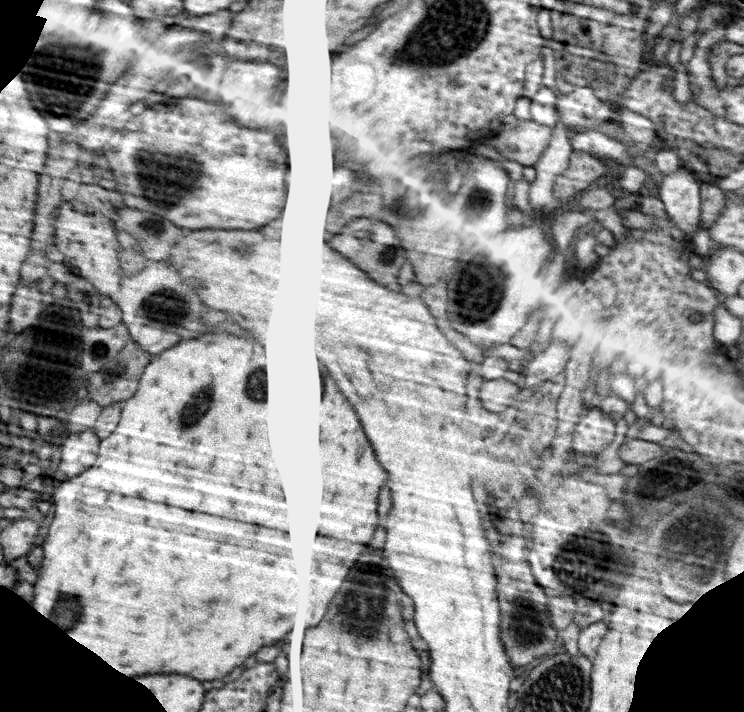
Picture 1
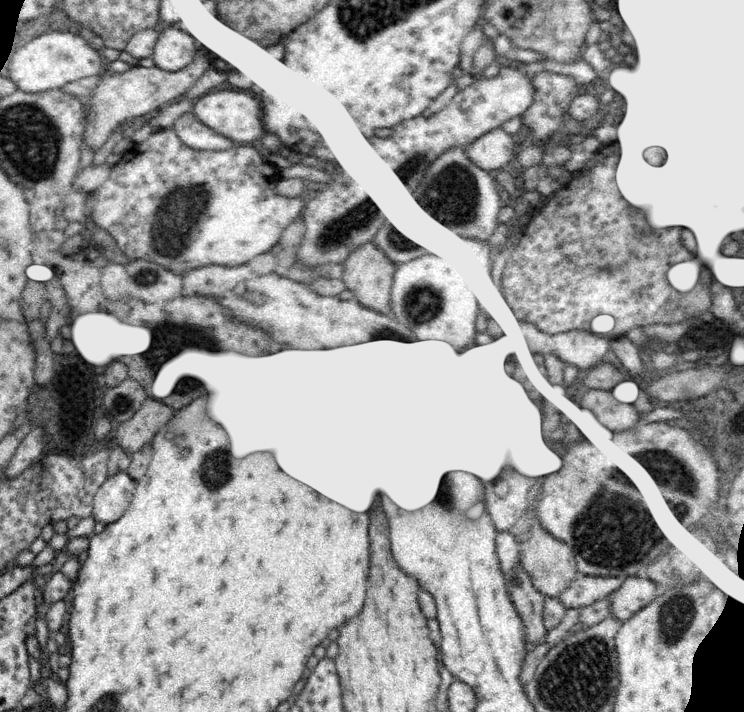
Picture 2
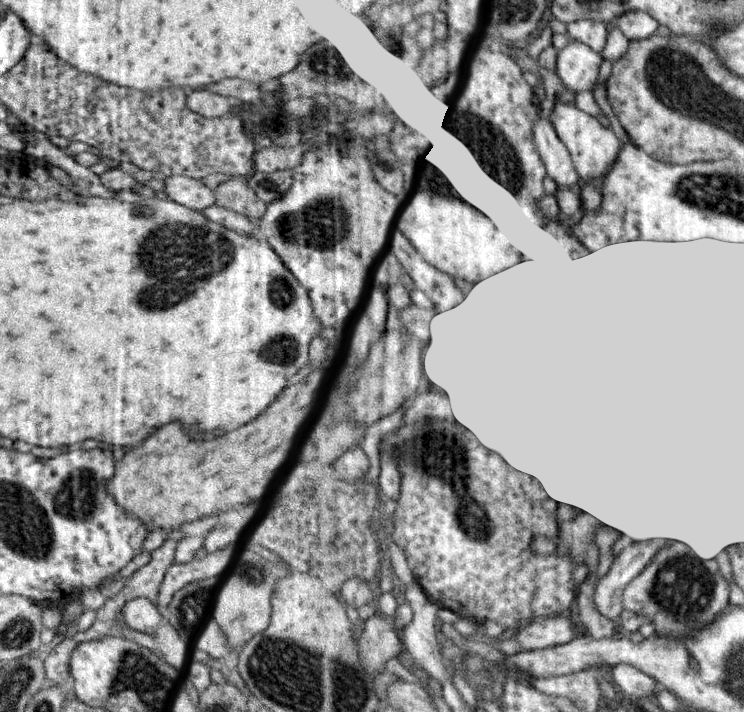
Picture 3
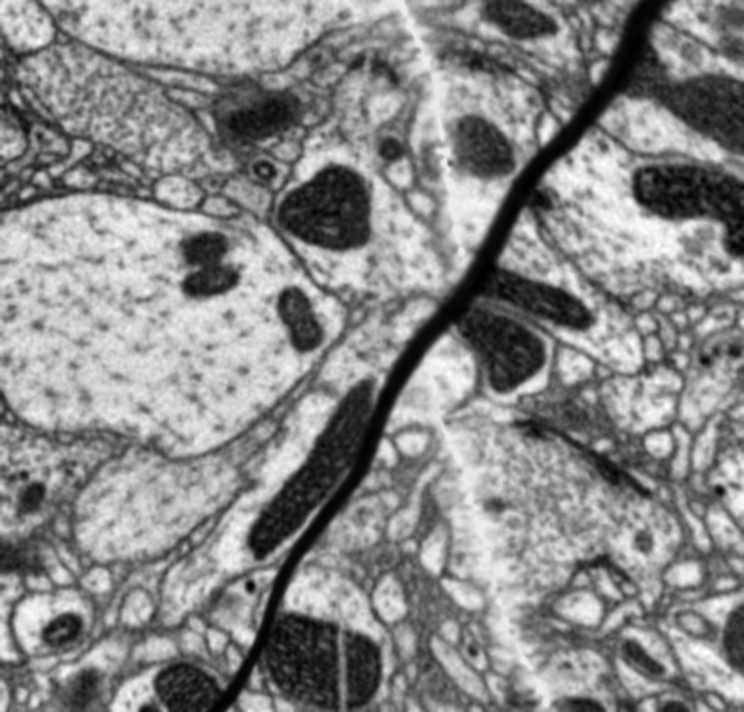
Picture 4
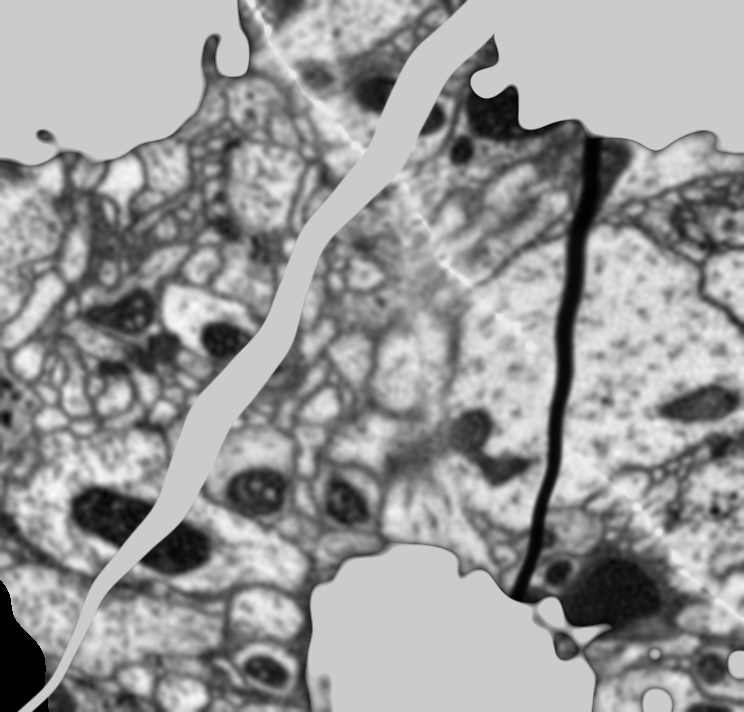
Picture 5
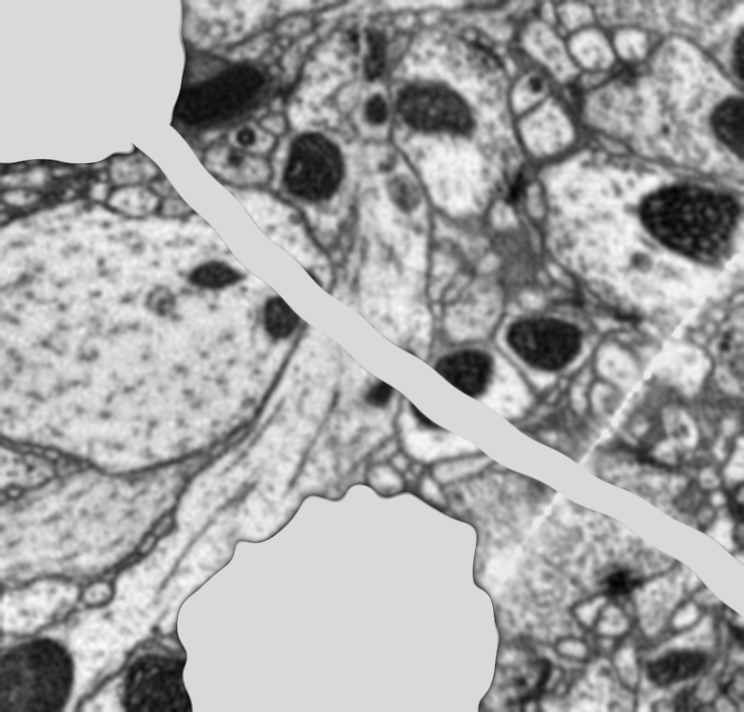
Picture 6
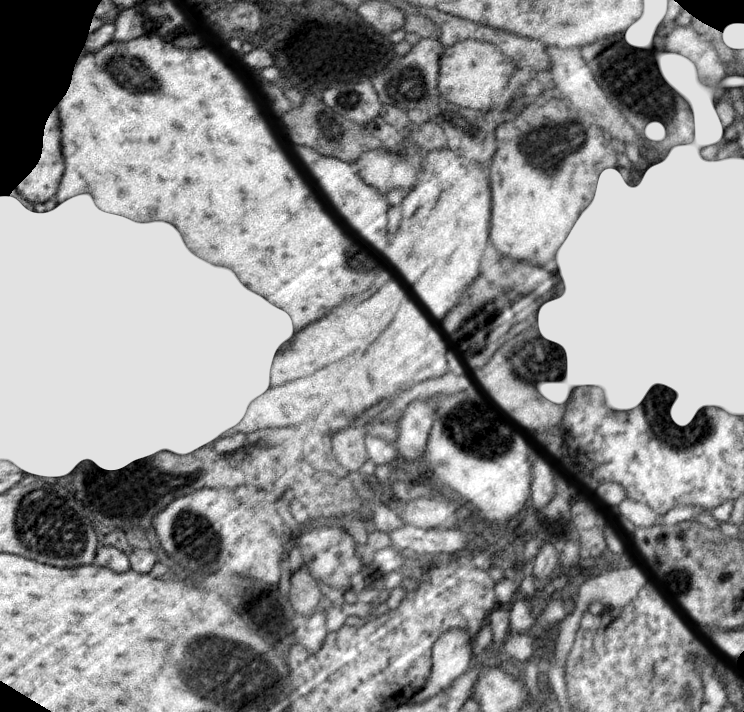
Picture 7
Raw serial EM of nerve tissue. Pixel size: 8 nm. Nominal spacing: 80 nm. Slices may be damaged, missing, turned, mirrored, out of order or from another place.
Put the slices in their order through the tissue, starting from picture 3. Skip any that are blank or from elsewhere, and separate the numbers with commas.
3, 4, 2, 6, 1, 7, 5

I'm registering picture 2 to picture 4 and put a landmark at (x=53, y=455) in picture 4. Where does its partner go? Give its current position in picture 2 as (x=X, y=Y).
(x=316, y=700)

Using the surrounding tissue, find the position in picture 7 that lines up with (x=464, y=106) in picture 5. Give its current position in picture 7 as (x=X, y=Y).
(x=164, y=508)

